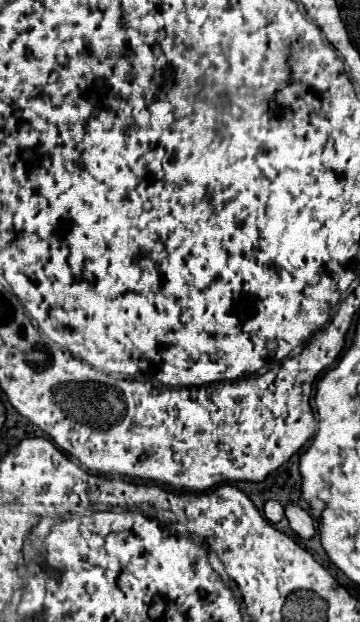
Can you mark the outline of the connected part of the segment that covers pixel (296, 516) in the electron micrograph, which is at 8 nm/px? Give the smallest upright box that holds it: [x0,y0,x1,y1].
[285,505,315,539]

